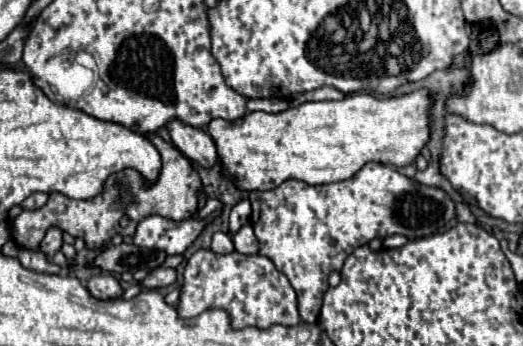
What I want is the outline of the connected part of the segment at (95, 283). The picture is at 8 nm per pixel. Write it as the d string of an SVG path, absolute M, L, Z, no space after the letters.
M99 274L99 276L89 278L87 290L97 300L115 300L115 298L121 298L121 294L123 294L117 278L111 274Z

